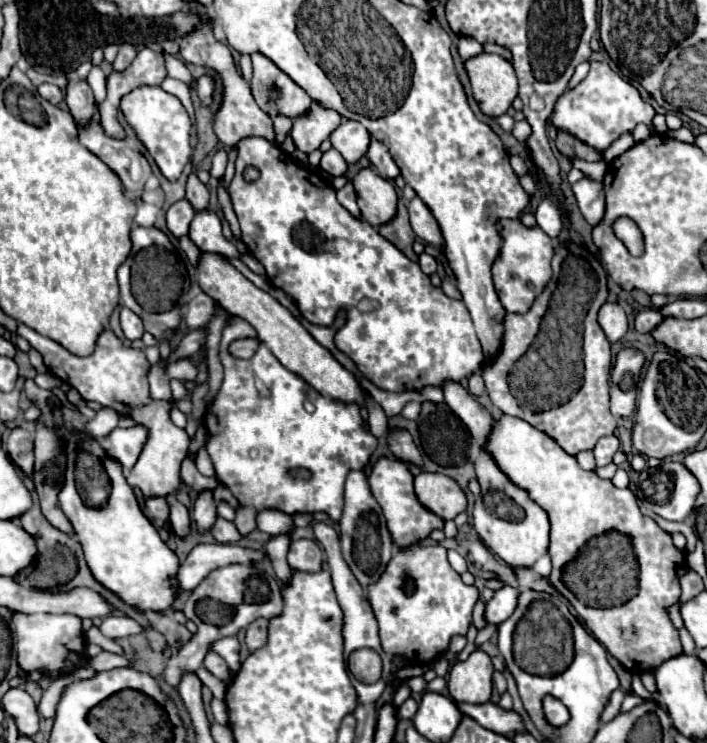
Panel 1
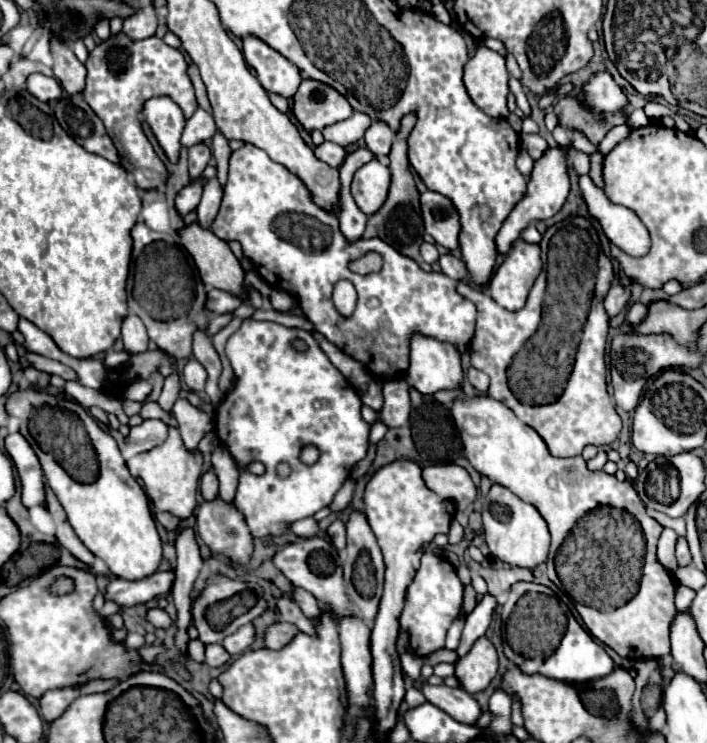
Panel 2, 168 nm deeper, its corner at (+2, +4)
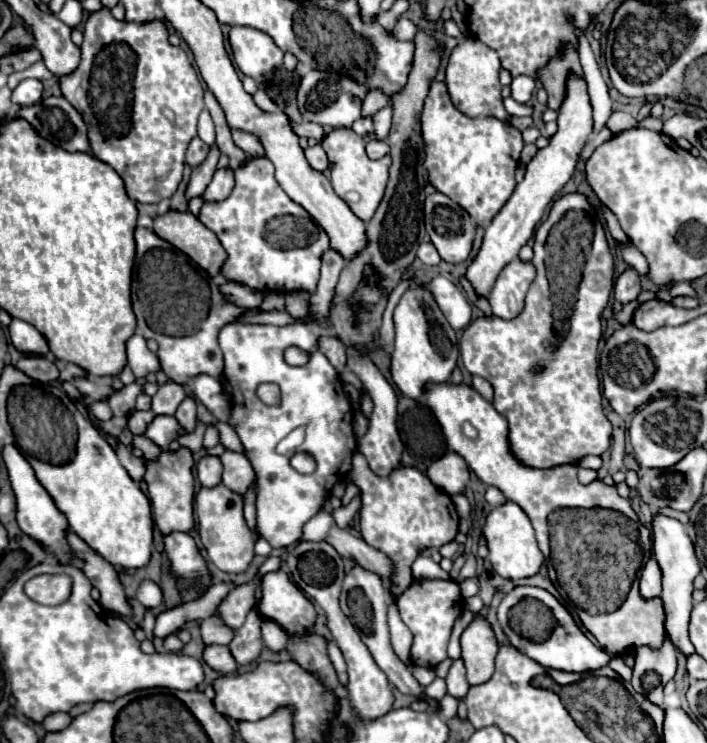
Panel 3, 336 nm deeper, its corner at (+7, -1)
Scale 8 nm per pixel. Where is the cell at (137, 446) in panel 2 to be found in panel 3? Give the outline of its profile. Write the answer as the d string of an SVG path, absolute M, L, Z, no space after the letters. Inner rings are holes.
M156 416L154 422L146 430L146 438L150 438L160 448L168 448L170 442L180 438L182 434L186 434L186 432L174 416Z

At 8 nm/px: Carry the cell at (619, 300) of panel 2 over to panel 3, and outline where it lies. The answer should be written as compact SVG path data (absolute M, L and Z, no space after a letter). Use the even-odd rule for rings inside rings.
M626 268L614 284L614 298L620 304L628 304L628 302L636 300L640 290L642 290L640 288L640 274L634 268Z

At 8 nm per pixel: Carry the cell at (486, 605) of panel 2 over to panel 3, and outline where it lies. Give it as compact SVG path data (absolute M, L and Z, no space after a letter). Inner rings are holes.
M454 660L448 676L446 676L446 684L448 684L448 694L454 696L456 700L466 698L466 692L470 688L468 680L466 680L466 670L464 670L464 662L462 660Z

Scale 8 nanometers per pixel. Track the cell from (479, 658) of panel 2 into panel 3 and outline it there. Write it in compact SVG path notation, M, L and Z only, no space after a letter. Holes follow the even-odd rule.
M474 614L474 620L460 636L460 644L468 684L476 686L486 682L494 674L494 658L498 652L498 640L488 620Z

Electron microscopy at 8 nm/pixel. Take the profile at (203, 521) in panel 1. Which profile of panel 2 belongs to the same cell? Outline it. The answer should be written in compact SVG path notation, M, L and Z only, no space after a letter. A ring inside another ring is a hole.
M209 471L209 473L205 473L203 477L201 477L201 485L199 485L199 491L201 491L201 497L203 497L203 501L213 501L213 499L217 499L217 477L213 475L213 471Z

